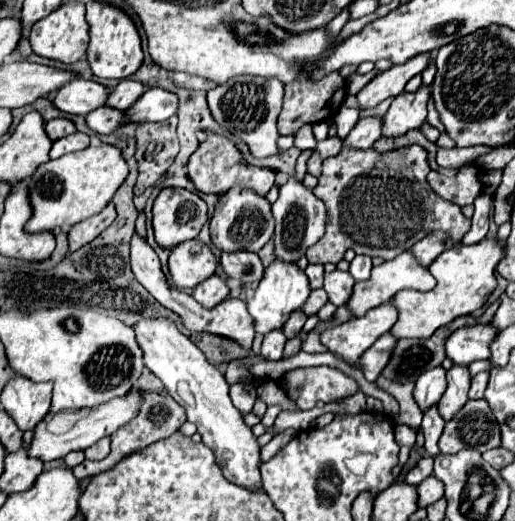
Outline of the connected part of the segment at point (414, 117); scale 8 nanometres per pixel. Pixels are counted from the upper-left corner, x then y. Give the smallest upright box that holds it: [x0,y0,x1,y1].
[383,85,429,137]

